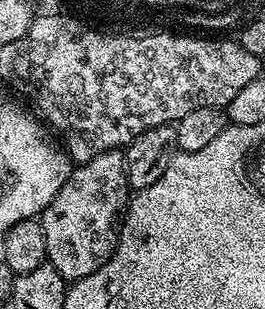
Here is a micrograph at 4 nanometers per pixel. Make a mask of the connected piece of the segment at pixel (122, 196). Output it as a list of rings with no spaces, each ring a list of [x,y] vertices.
[[[111,149],[102,155],[94,155],[94,159],[77,164],[66,183],[62,183],[58,195],[54,195],[52,202],[38,217],[42,235],[46,235],[47,264],[56,268],[68,283],[98,271],[98,267],[102,267],[112,258],[116,249],[116,240],[120,238],[120,226],[129,200],[130,190],[126,179],[124,155],[120,149]]]

